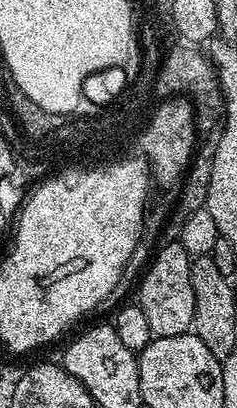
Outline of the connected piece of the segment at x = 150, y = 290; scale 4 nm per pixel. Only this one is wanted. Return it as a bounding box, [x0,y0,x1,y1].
[136,241,194,337]

